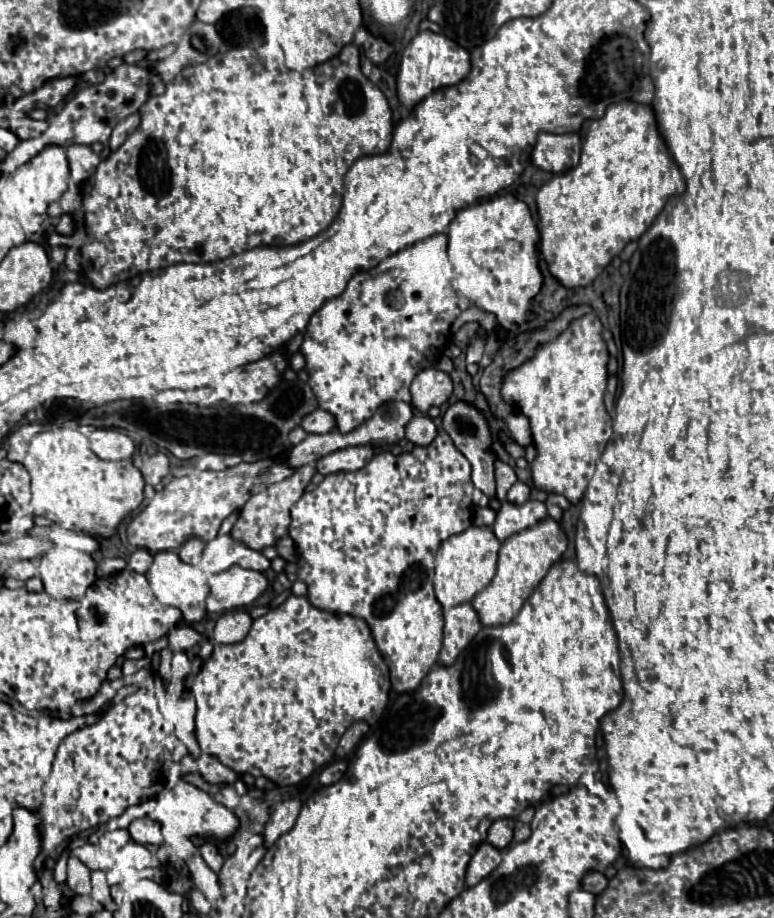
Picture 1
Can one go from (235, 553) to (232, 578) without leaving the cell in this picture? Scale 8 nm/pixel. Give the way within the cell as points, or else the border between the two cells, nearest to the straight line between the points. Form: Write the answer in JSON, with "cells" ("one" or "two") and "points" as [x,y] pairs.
{"cells":"two","points":[[211,575],[220,573],[224,570],[228,570],[228,568],[231,568],[235,565],[241,566],[245,569],[257,570],[258,572],[265,573]]}

